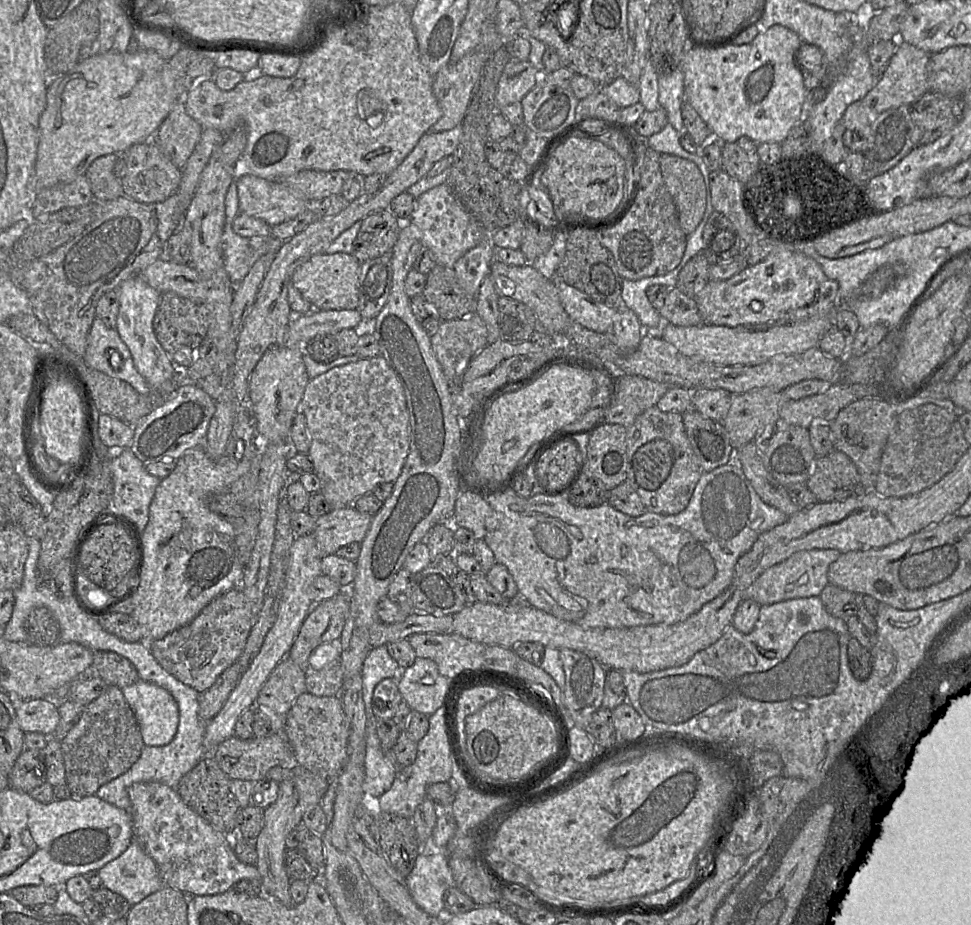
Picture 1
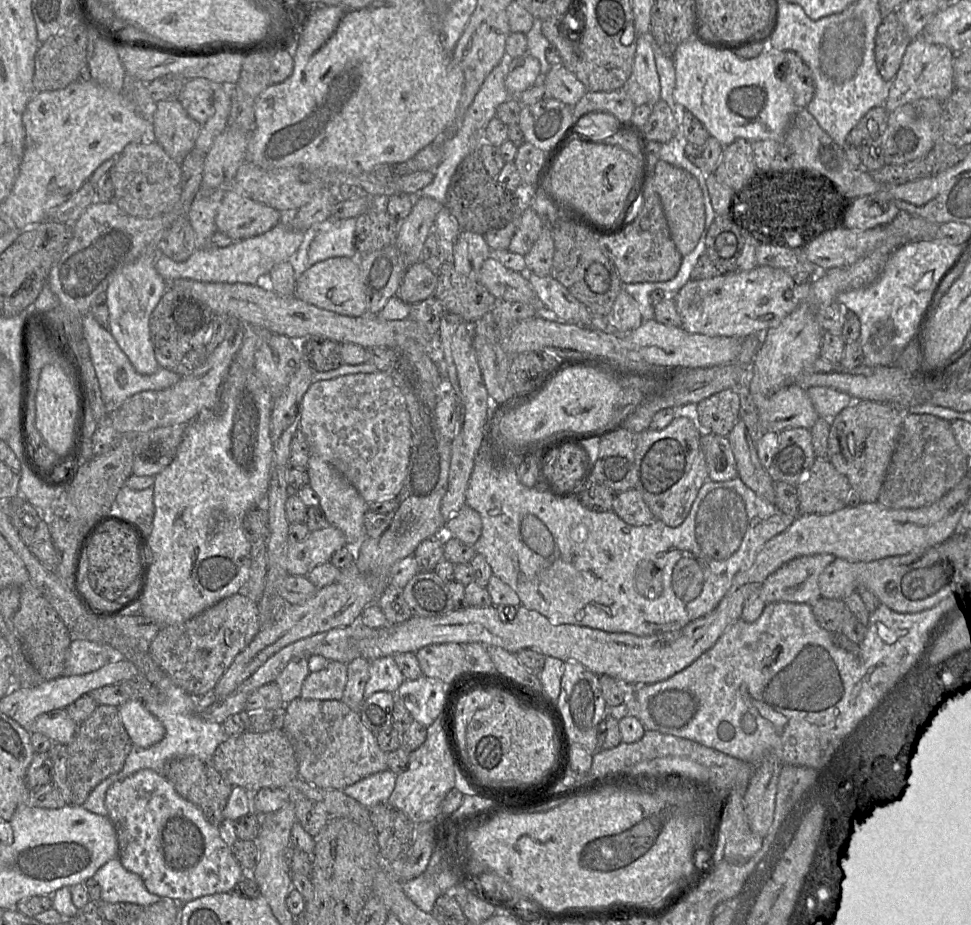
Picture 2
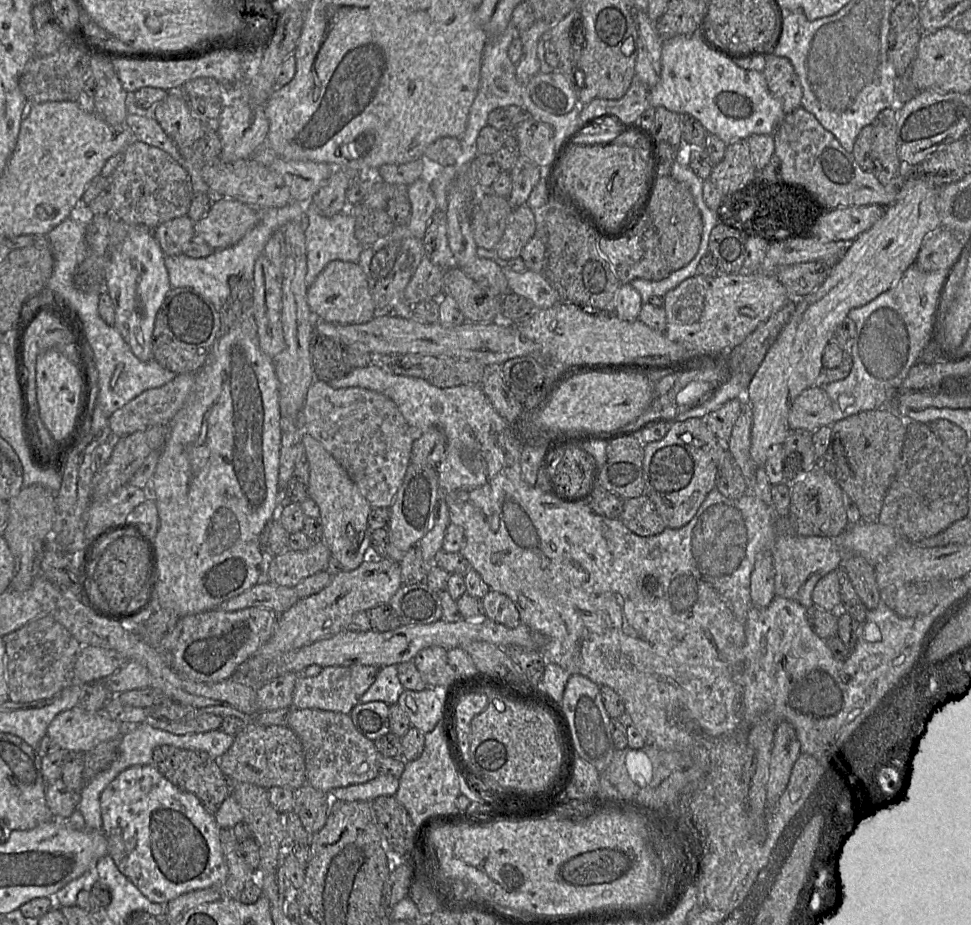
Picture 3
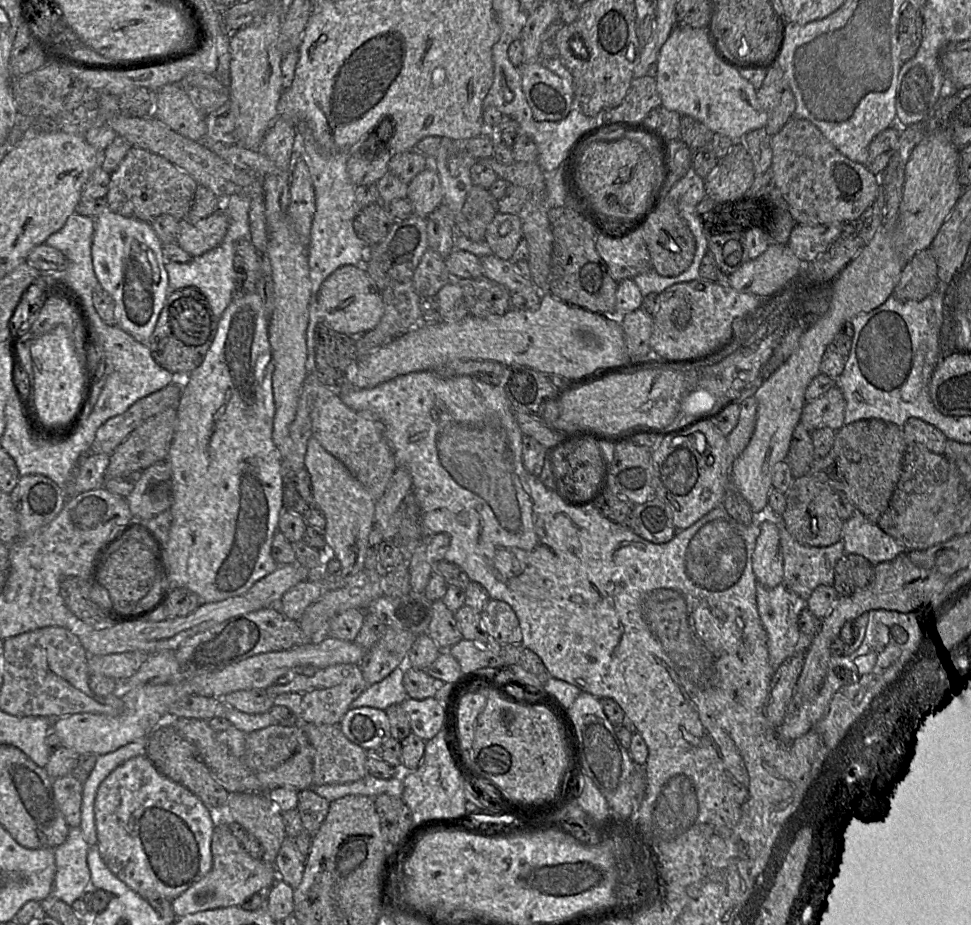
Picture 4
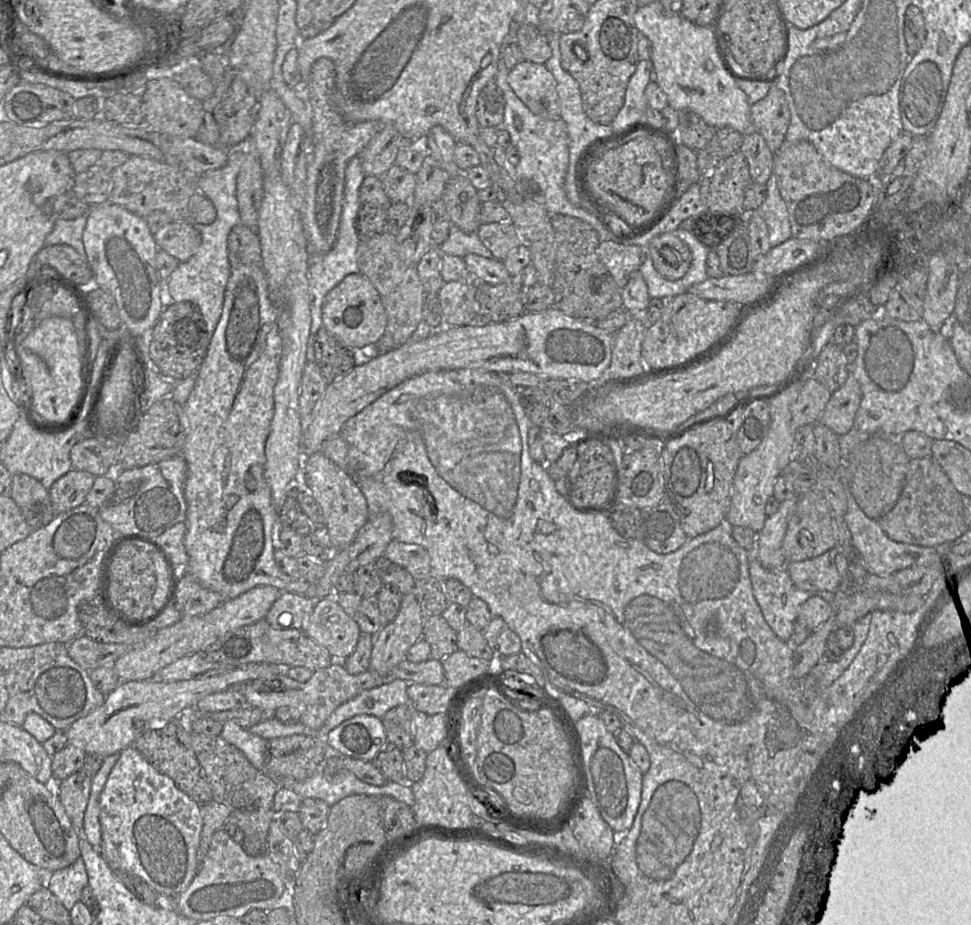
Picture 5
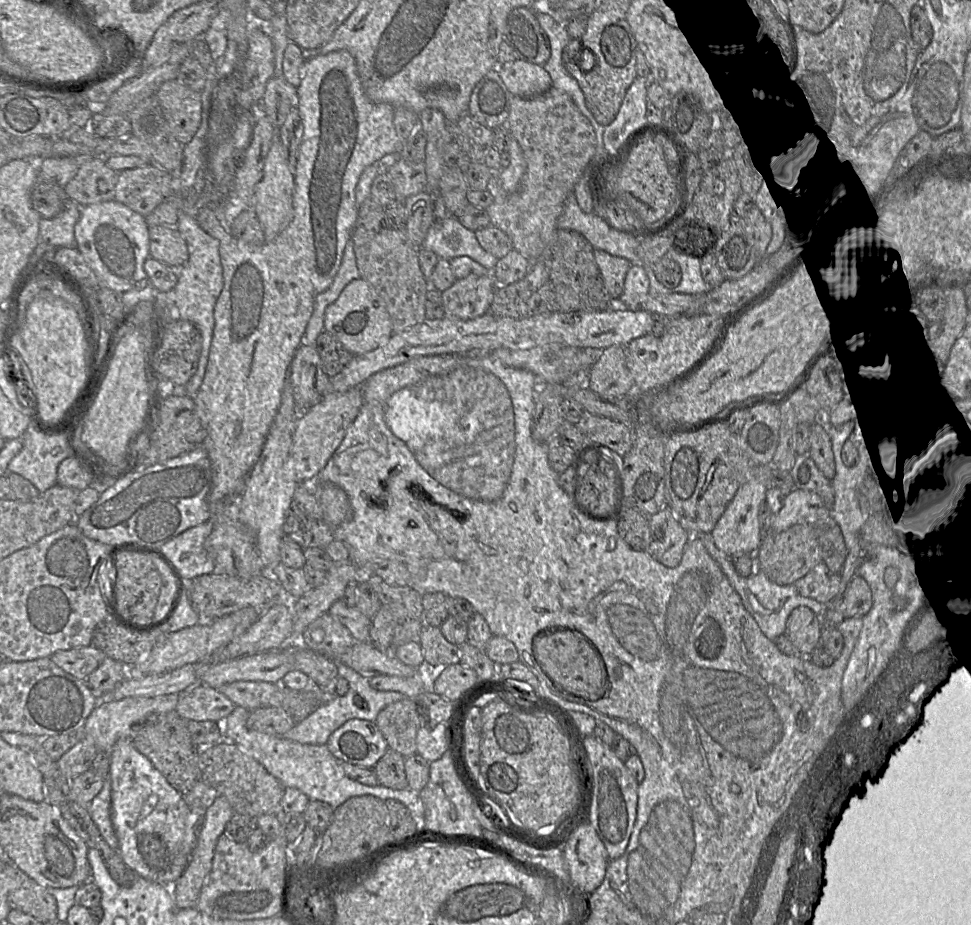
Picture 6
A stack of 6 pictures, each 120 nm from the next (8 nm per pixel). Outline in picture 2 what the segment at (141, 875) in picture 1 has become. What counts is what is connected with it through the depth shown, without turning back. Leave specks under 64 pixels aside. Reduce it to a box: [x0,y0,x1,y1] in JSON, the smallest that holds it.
[93,857,161,906]

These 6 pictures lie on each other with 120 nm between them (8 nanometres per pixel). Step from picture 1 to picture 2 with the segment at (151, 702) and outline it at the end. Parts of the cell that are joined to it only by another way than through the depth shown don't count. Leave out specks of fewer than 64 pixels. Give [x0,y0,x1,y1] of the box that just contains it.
[119,700,165,747]

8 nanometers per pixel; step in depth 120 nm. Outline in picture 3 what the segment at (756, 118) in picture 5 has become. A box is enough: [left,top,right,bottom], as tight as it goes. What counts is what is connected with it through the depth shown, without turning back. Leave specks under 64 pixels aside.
[762,55,803,115]

